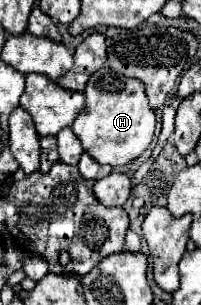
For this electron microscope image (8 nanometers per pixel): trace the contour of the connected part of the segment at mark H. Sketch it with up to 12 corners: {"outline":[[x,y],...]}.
{"outline":[[96,71],[72,131],[112,167],[152,143],[144,83]]}

